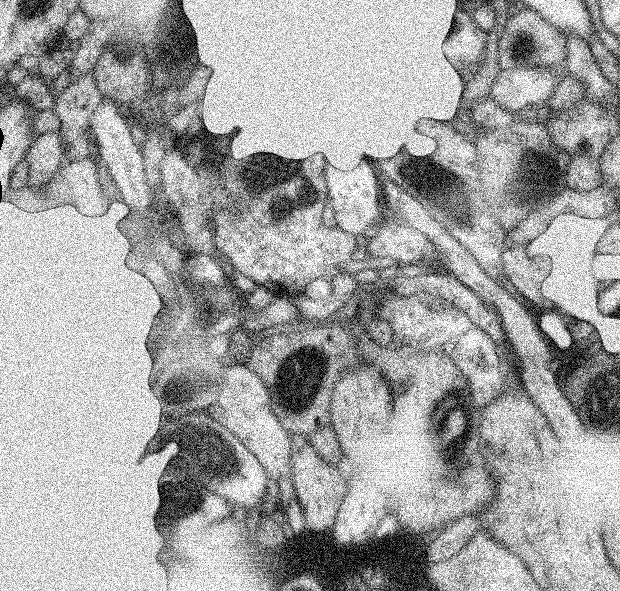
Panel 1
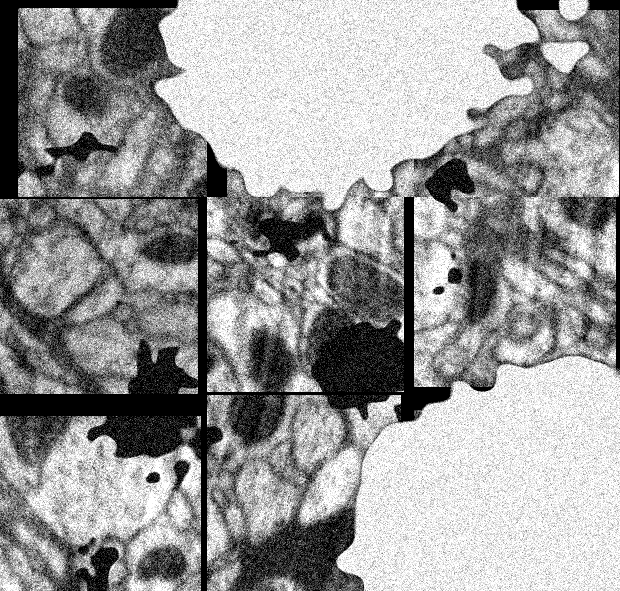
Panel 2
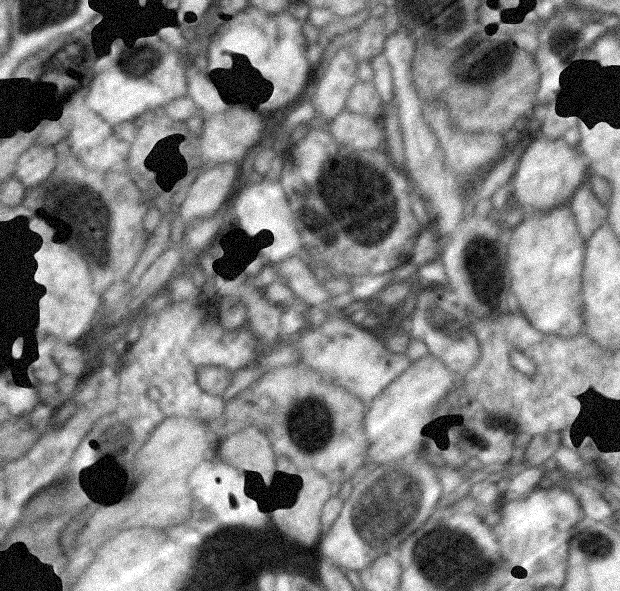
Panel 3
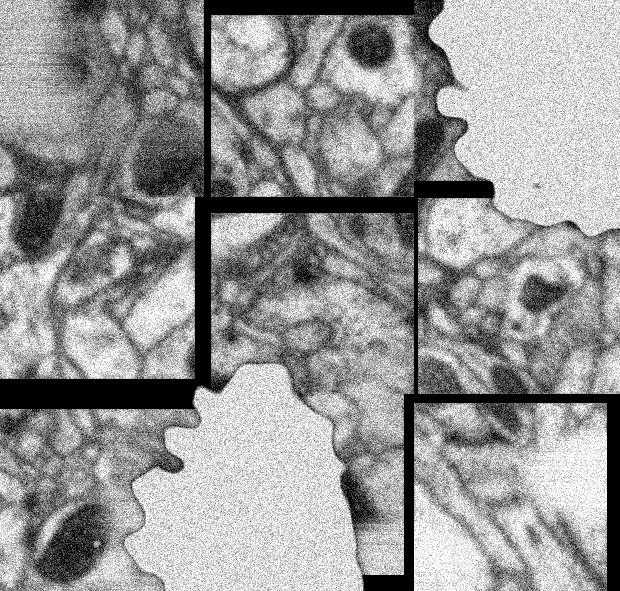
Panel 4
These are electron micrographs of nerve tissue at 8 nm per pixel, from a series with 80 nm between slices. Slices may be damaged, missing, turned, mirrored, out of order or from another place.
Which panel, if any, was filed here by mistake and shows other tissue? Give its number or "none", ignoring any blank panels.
none

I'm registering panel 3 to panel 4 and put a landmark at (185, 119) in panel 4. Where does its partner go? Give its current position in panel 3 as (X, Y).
(332, 152)

